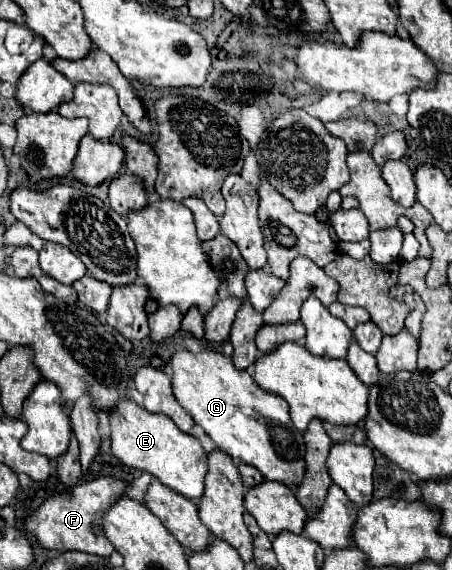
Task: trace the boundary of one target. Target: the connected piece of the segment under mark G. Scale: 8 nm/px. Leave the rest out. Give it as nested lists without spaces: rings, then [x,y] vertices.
[[[177,350],[171,356],[167,366],[171,370],[175,400],[181,404],[183,410],[191,414],[195,424],[199,424],[223,452],[227,452],[237,462],[255,466],[267,480],[277,480],[287,486],[301,484],[303,472],[305,472],[305,460],[303,460],[305,444],[303,444],[301,432],[293,430],[293,424],[289,418],[289,406],[281,396],[261,390],[245,370],[237,370],[231,358],[215,350],[201,350],[197,354],[189,350]]]

